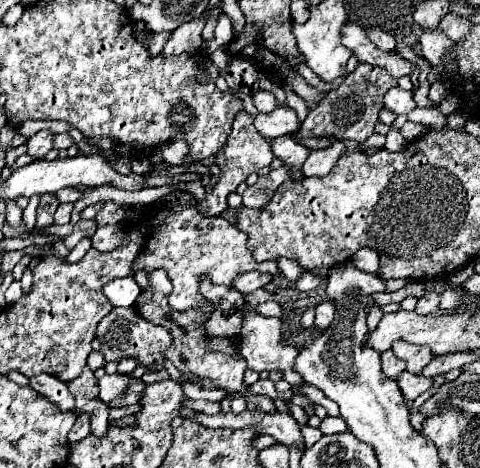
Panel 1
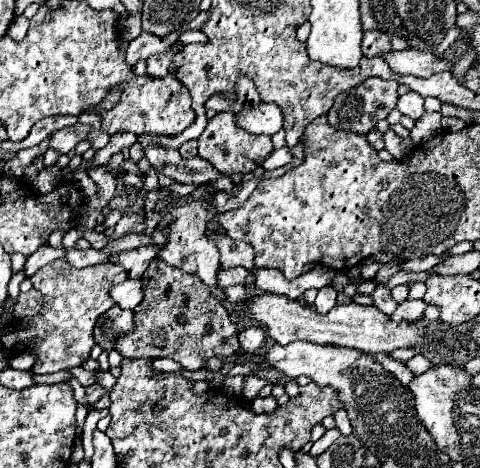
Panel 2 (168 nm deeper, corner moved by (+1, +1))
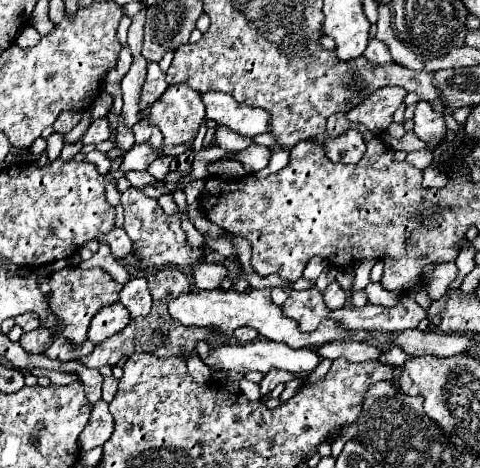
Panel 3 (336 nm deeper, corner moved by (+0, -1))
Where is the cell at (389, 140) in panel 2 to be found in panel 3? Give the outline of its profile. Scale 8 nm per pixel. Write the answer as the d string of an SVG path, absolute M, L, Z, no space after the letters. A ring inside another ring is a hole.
M424 148L424 150L414 150L414 152L408 152L406 162L412 164L414 168L418 168L418 170L424 170L426 166L430 166L430 164L434 162L434 156L432 156L432 152L426 150L426 148Z

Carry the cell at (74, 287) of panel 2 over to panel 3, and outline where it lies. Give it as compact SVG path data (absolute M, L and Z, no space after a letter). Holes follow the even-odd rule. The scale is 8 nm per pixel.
M66 266L66 268L50 274L48 284L52 288L50 308L62 326L60 336L64 336L74 348L80 348L86 342L90 320L94 318L94 314L98 314L98 310L118 302L118 292L122 290L122 284L118 284L114 278L110 278L110 274L102 268L82 270L82 268Z

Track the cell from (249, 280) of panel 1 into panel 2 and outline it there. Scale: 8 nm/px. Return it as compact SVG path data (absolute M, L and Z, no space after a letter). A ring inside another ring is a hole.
M219 268L217 272L217 284L221 288L227 288L231 284L243 284L249 278L249 272L245 268Z

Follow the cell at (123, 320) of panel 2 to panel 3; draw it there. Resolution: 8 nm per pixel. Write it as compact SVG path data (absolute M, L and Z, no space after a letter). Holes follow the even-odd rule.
M118 302L114 306L108 306L104 310L100 310L94 320L90 322L90 332L88 332L88 340L92 344L100 344L106 338L118 334L120 330L124 330L124 326L130 322L130 314L128 310Z

